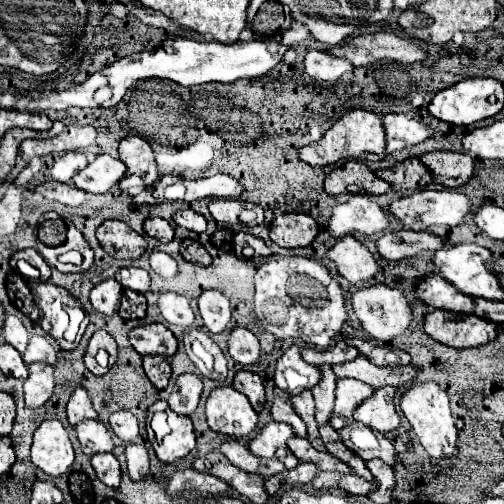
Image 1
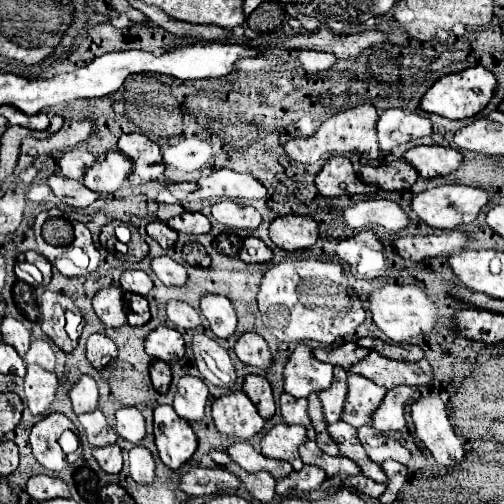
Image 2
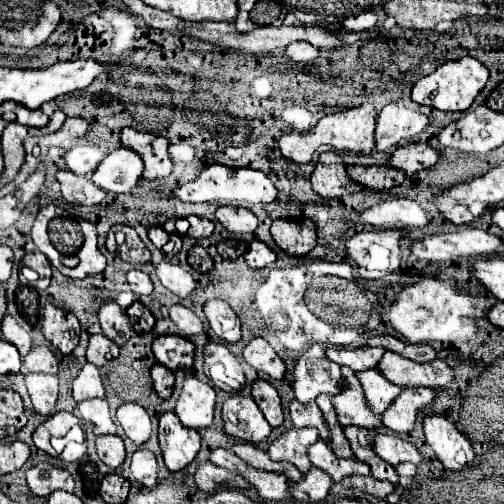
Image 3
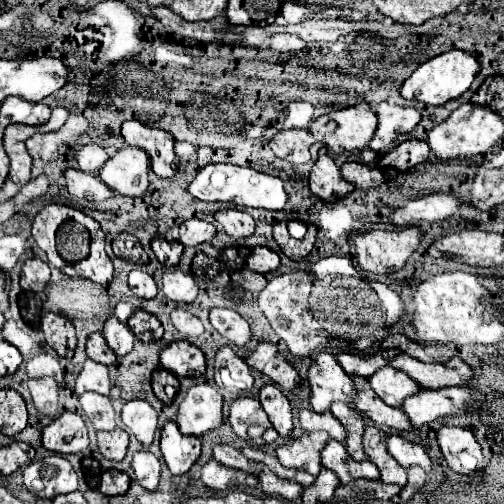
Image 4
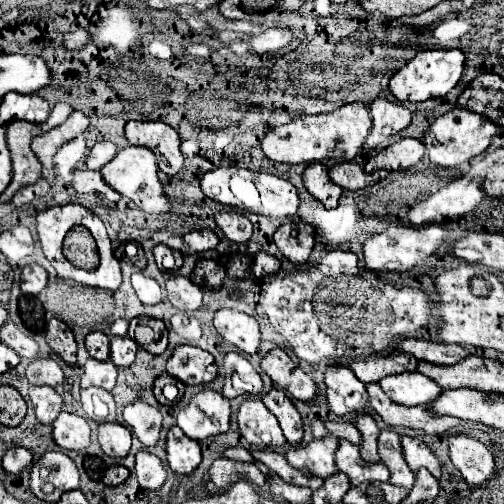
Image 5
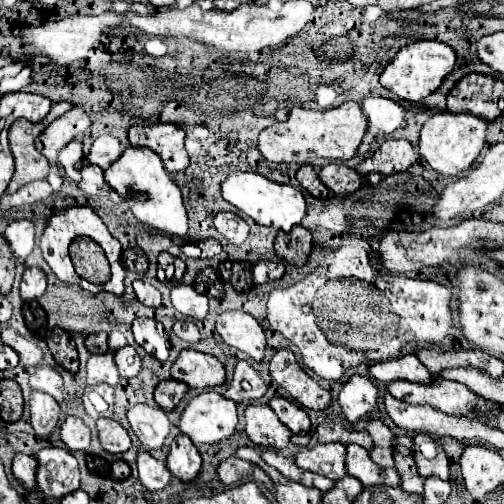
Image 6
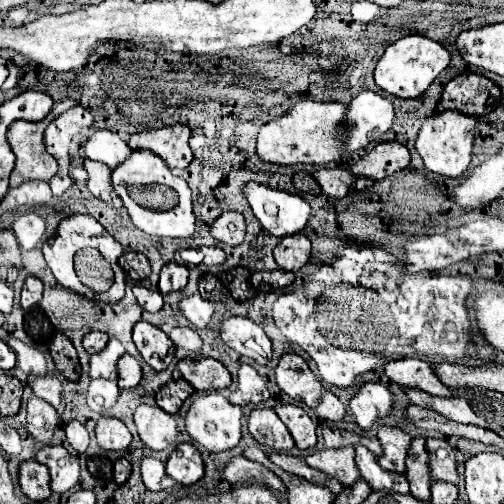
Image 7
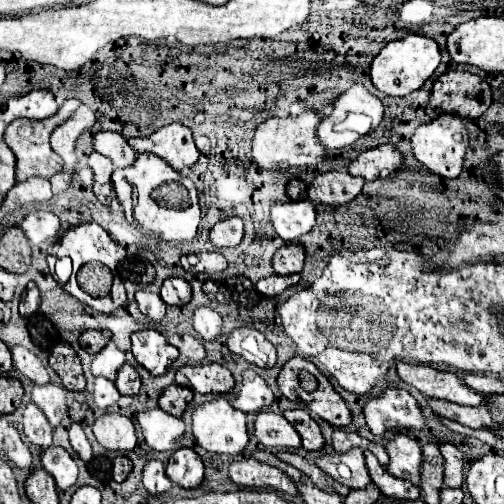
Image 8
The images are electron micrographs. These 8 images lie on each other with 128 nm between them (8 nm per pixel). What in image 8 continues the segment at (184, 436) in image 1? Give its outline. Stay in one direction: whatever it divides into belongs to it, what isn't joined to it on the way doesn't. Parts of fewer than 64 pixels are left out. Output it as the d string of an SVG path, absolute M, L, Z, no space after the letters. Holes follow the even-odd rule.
M180 448L170 456L166 476L182 488L196 488L204 478L204 464L192 448Z

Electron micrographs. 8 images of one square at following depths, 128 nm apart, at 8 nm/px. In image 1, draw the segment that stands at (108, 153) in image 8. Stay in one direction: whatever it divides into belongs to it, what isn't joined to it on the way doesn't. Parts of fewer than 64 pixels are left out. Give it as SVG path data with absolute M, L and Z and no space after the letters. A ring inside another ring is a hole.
M68 152L54 162L54 166L50 168L50 178L56 182L68 184L72 180L72 176L76 172L80 172L86 164L88 164L88 160L82 152Z

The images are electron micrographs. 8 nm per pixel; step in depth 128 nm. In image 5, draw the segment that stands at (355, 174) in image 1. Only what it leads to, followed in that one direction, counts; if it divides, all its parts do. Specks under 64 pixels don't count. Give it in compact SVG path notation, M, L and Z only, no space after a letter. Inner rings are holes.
M314 162L304 170L304 186L308 188L308 192L318 198L326 208L336 208L338 206L338 198L344 192L344 188L340 188L338 184L334 184L328 176L328 166Z

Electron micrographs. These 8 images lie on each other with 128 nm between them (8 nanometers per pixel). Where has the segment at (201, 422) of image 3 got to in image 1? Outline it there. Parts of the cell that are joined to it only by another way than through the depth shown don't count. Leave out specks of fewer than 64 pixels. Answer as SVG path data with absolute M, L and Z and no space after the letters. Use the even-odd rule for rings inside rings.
M180 374L176 378L176 386L168 398L168 404L176 414L190 416L200 402L200 394L202 394L202 380L196 374Z

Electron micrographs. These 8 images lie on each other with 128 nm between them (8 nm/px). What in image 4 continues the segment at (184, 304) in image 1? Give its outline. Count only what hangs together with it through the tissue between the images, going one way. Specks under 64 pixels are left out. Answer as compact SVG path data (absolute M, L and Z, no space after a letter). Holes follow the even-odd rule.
M176 308L176 310L170 314L170 318L172 318L172 322L174 322L176 330L180 330L180 332L182 332L184 336L188 336L188 338L200 336L200 334L204 332L202 322L200 322L200 320L198 320L194 314L190 314L188 310Z

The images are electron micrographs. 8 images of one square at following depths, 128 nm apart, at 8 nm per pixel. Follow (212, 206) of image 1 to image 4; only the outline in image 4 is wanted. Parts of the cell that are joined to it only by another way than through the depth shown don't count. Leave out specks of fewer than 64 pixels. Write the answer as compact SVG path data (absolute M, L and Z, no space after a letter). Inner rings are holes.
M236 208L218 210L214 218L224 228L224 232L236 240L254 234L254 218L246 210L236 210Z

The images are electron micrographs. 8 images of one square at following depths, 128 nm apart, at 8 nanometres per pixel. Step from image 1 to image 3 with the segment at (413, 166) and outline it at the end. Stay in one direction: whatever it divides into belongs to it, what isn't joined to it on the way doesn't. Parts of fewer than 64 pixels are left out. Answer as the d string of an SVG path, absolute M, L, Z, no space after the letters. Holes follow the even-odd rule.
M388 164L382 166L348 166L348 174L358 184L370 188L370 190L390 190L394 186L400 186L406 178L404 172L398 168L392 168Z

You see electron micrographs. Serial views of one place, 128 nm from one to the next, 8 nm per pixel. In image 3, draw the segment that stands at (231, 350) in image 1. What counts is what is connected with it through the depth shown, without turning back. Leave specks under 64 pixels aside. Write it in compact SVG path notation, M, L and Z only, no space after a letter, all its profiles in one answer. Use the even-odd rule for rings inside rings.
M252 338L242 352L242 358L256 368L258 372L268 374L274 380L282 380L286 366L282 362L282 358L272 350L272 346L264 340L264 338Z

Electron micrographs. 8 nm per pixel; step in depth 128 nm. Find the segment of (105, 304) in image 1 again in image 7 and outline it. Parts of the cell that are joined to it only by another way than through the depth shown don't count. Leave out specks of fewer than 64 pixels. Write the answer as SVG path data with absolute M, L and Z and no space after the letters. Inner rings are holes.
M124 354L118 360L118 386L132 388L140 382L140 378L142 378L142 368L140 368L138 360L132 358L130 354Z

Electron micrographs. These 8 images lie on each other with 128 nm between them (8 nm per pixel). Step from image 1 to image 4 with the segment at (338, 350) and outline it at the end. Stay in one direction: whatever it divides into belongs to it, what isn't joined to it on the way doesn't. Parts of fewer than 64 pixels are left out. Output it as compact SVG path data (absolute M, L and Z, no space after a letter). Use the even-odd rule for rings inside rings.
M376 350L374 354L368 354L368 356L340 352L340 354L336 354L336 360L348 374L358 374L358 376L368 378L370 372L376 372L382 366L386 366L388 360L392 360L392 356L396 356L396 354L398 352L394 352L394 350Z

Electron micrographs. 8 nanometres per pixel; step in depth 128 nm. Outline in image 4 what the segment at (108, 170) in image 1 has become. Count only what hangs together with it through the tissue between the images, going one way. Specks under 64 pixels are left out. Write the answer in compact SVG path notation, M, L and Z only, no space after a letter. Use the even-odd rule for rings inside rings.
M124 146L100 168L100 180L114 192L124 196L142 196L148 190L148 154L138 148Z

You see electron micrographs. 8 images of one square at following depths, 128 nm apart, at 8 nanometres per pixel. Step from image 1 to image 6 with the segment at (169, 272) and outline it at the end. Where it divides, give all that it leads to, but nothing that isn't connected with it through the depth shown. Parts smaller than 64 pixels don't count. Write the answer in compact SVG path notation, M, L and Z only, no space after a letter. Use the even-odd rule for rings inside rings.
M176 284L170 292L170 298L172 306L188 318L202 320L208 314L208 298L204 294L198 294L188 284Z

